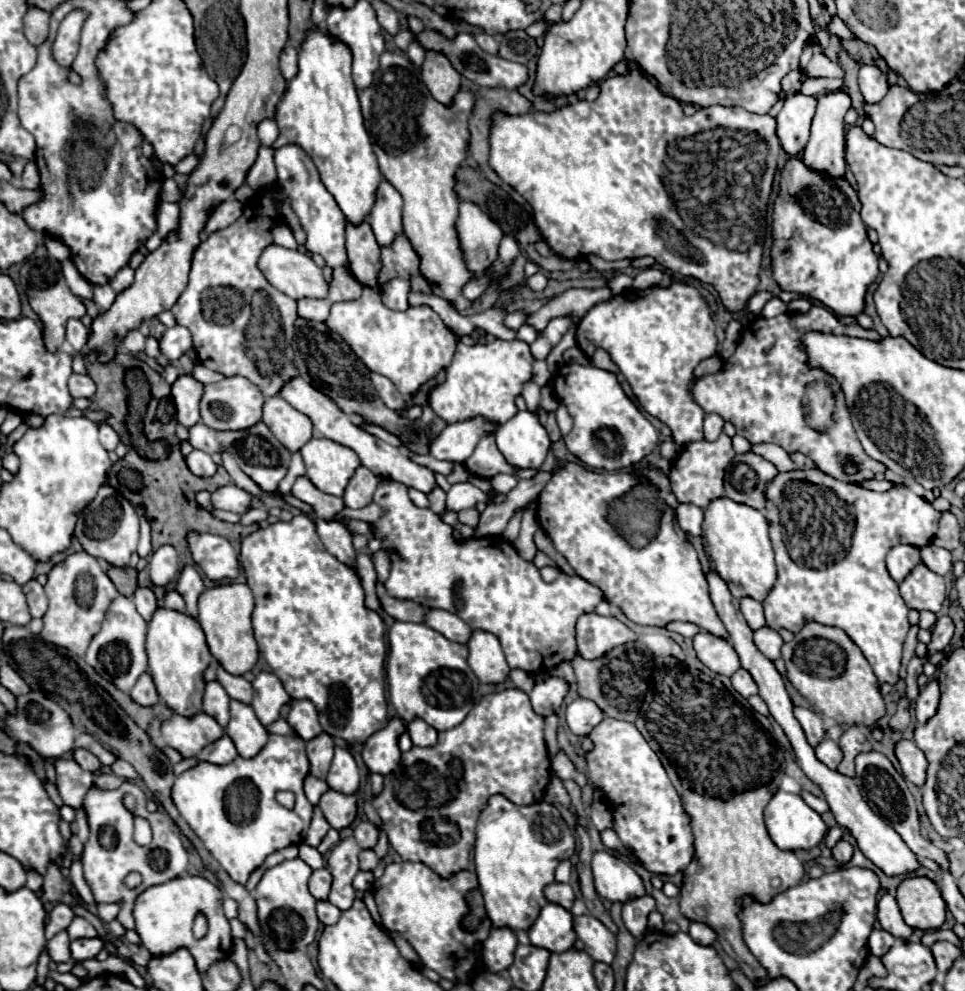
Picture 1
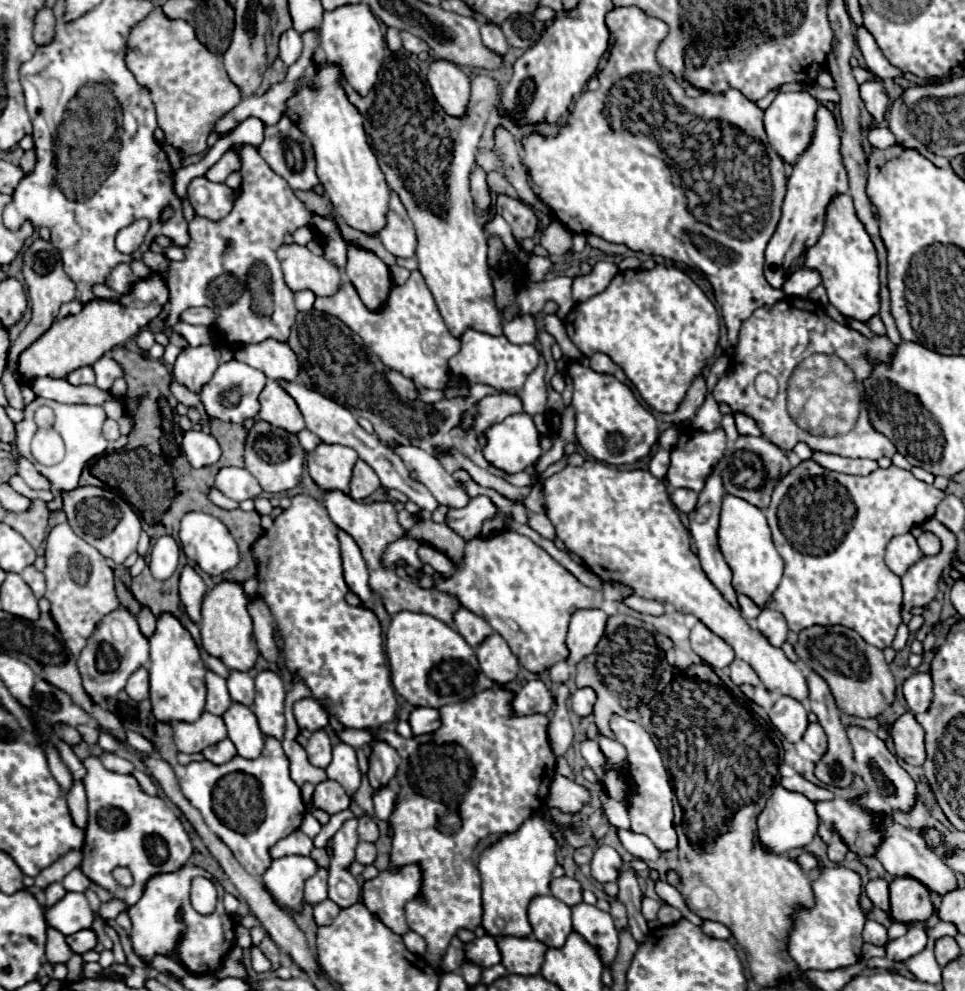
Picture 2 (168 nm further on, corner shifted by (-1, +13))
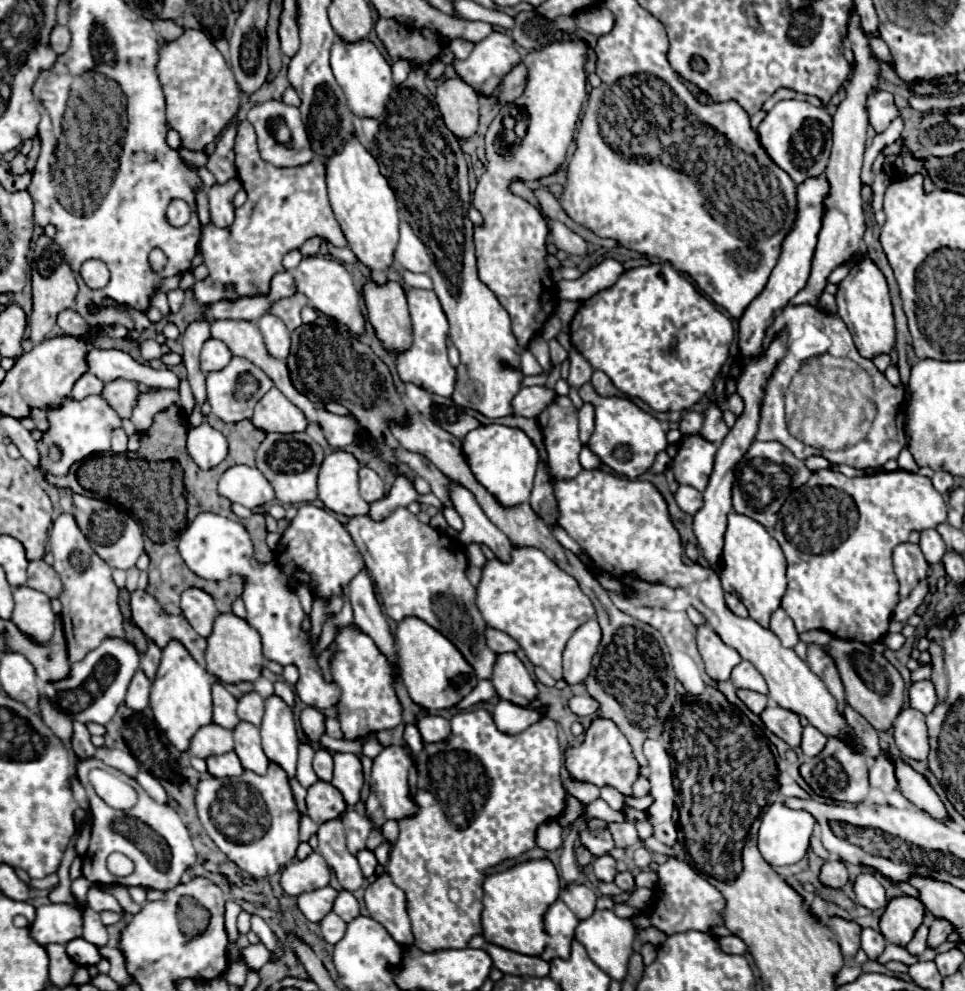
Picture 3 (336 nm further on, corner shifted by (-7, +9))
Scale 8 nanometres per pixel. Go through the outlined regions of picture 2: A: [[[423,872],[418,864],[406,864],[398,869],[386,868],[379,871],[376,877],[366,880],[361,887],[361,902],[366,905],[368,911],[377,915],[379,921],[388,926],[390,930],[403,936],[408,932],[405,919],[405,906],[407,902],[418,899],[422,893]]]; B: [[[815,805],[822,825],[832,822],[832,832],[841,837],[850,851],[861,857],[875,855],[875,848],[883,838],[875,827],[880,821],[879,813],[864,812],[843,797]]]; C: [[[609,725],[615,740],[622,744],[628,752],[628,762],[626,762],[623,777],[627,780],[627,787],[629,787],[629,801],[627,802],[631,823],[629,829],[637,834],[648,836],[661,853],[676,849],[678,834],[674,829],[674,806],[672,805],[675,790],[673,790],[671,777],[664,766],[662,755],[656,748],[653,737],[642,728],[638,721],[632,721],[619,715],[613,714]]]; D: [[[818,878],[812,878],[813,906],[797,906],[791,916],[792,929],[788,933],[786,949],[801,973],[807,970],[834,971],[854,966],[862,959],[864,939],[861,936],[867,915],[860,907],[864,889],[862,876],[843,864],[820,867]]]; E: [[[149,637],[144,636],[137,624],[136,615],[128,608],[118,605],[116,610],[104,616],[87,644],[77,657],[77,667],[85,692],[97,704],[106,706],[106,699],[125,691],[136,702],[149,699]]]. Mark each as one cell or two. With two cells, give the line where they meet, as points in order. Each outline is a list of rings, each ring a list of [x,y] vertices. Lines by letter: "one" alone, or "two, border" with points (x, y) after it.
A: one
B: one
C: one
D: one
E: two, border (147, 667), (138, 667), (127, 678), (124, 690)

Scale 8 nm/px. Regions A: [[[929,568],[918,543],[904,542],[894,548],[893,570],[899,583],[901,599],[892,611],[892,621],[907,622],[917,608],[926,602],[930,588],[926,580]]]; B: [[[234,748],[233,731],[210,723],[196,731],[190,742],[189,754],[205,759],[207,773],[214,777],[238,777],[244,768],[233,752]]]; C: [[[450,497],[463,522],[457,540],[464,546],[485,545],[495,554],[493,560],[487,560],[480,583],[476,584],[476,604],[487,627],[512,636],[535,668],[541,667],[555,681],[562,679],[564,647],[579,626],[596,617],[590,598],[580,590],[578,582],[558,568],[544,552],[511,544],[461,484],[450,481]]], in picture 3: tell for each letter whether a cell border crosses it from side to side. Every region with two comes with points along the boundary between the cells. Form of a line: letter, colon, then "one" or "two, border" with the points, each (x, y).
A: two, border (925, 579), (922, 579), (907, 596), (901, 599)
B: two, border (232, 752), (228, 751), (226, 753), (209, 755), (205, 759)
C: two, border (514, 546), (510, 549), (509, 560), (501, 560), (495, 557)

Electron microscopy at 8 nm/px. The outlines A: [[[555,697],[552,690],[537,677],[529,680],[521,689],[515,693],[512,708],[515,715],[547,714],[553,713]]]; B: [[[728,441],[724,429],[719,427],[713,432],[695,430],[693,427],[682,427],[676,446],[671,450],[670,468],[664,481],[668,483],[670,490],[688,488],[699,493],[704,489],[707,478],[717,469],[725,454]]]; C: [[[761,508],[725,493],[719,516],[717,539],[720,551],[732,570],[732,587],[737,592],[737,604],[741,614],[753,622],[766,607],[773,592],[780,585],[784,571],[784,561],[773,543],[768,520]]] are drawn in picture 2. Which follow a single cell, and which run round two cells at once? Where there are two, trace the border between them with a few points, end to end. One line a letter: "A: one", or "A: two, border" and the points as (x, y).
A: one
B: one
C: two, border (737, 594), (743, 593), (747, 595), (762, 608)

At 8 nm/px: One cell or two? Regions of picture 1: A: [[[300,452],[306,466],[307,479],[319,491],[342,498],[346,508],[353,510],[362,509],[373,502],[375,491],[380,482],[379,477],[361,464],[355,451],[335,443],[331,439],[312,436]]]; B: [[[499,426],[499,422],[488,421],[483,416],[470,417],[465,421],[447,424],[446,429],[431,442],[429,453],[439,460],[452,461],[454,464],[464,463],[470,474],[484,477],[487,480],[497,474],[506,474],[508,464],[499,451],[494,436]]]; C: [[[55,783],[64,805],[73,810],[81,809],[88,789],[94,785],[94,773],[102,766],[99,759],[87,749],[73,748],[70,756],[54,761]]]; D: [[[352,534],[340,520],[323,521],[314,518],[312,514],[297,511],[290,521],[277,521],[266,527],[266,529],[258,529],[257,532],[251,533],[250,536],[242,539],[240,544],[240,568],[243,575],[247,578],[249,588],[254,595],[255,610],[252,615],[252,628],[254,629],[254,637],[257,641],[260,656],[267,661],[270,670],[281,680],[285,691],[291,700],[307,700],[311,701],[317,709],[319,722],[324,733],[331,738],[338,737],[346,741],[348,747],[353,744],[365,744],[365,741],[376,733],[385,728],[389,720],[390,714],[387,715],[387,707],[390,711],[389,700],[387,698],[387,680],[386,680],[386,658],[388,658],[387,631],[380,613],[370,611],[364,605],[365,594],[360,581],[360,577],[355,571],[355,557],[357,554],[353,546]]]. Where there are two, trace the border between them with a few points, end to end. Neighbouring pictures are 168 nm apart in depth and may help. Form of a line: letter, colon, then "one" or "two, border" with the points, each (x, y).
A: two, border (361, 464), (350, 477), (342, 497)
B: two, border (493, 434), (486, 434), (478, 441), (464, 464)
C: two, border (70, 756), (83, 768), (92, 772)
D: two, border (315, 518), (316, 532), (322, 544), (338, 560), (354, 570)

